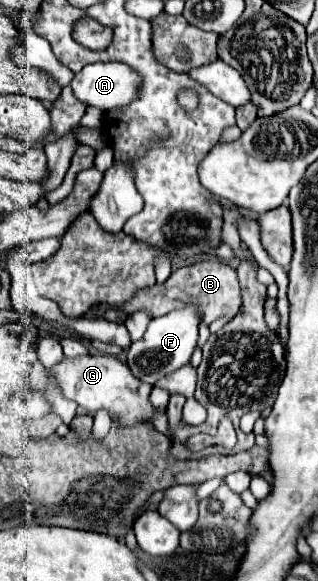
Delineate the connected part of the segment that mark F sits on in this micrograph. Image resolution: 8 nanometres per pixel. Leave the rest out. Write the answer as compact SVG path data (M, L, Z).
M187 303L181 309L175 309L163 317L153 319L149 323L143 339L131 343L129 353L127 353L127 365L135 373L135 377L139 377L141 381L145 381L149 385L155 385L155 381L159 381L161 377L187 365L197 347L201 317L203 315L199 313L199 305Z

